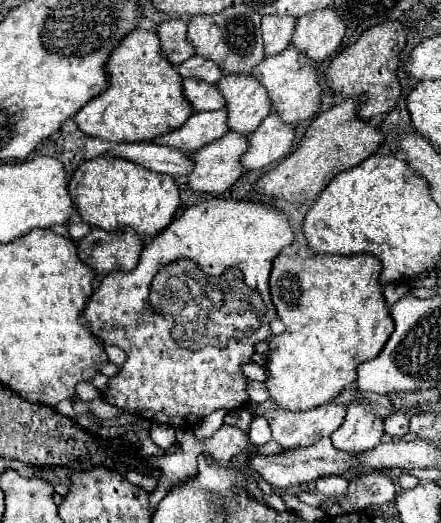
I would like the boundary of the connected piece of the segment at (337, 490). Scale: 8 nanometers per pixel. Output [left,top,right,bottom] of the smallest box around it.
[316,475,349,497]

